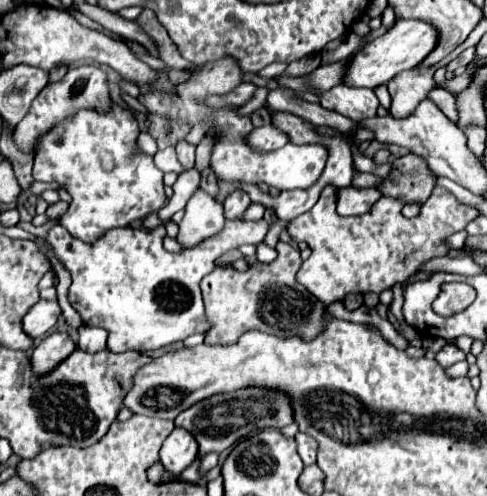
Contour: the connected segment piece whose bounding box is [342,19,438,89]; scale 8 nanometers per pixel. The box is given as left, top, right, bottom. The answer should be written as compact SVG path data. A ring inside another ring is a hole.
M418 19L396 21L396 25L392 29L388 29L382 37L366 43L350 59L342 83L352 85L352 87L368 87L368 89L374 89L378 85L386 85L398 73L420 65L422 59L436 47L436 39L438 39L436 29L424 21L418 21Z

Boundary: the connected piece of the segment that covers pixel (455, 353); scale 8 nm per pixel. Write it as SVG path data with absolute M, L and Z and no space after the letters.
M444 345L438 353L436 353L436 361L442 365L442 367L448 367L448 365L454 365L456 361L464 361L464 351L460 351L456 345Z

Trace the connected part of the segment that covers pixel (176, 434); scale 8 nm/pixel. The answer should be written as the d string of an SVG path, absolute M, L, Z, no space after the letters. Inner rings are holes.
M174 429L160 449L160 461L166 471L178 479L186 467L192 465L198 453L198 443L186 429Z

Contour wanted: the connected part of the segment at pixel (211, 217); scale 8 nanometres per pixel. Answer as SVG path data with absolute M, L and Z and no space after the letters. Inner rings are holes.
M198 189L186 205L186 215L180 221L180 233L176 239L184 247L194 247L200 241L220 233L224 223L224 207L208 193Z

